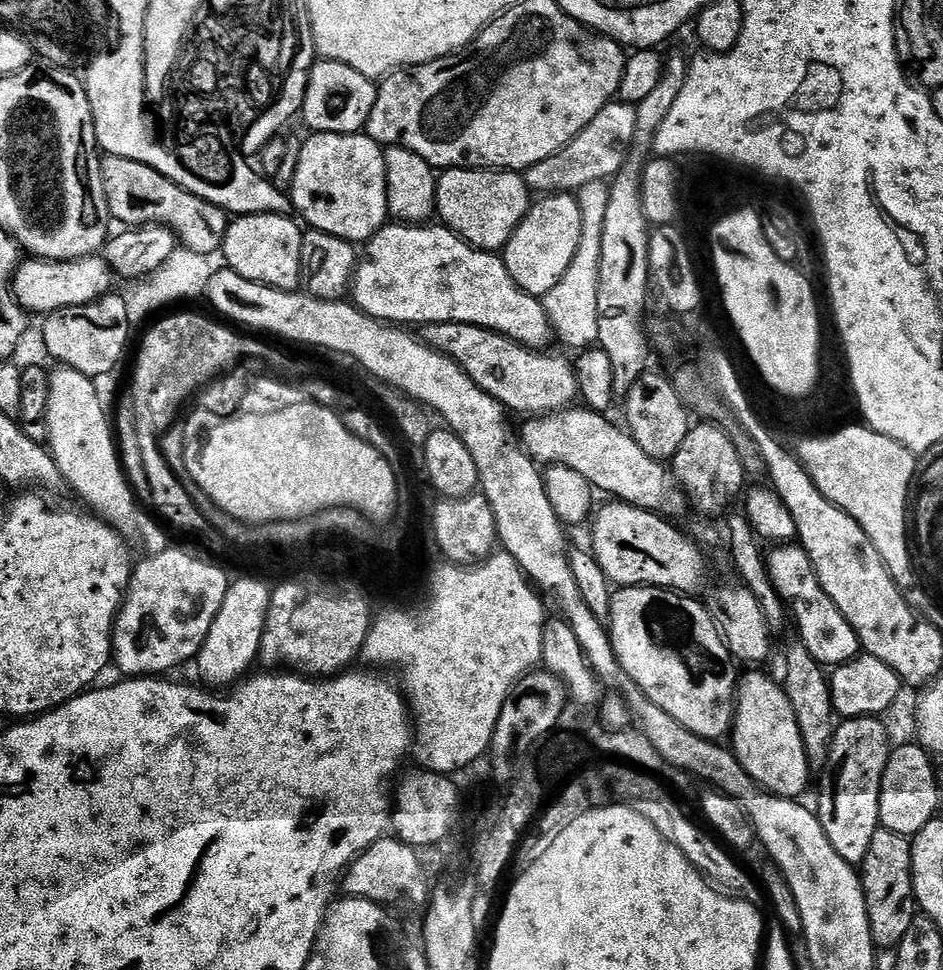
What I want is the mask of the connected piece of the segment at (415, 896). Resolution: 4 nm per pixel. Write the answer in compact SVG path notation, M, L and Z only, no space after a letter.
M381 838L369 846L359 858L348 867L342 880L349 897L369 900L381 906L396 904L405 900L408 904L427 905L430 899L430 880L424 873L424 864L420 861L421 853L397 838Z

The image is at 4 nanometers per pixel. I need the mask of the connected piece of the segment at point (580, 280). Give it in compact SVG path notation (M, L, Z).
M593 180L577 191L576 199L583 218L578 254L558 285L542 298L544 312L555 337L557 334L564 345L574 348L576 352L593 347L598 342L598 262L601 261L603 223L609 202L608 189L603 181Z

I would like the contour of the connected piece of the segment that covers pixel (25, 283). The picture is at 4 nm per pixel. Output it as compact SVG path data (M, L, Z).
M100 254L83 256L77 260L30 258L17 268L12 291L16 300L29 313L47 314L66 306L82 306L86 302L94 302L100 296L109 295L113 291L112 278L114 269Z

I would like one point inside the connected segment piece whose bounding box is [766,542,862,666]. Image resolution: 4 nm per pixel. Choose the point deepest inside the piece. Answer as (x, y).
(824, 632)

